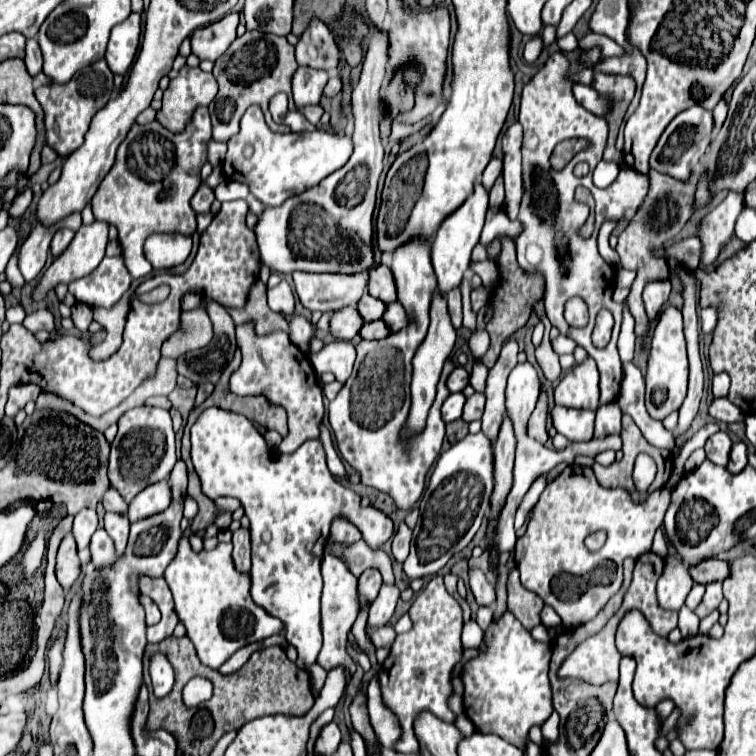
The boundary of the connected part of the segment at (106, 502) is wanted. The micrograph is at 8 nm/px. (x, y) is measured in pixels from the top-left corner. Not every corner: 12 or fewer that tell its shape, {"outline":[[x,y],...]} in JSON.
{"outline":[[110,487],[102,504],[106,511],[124,514],[128,510],[119,492]]}

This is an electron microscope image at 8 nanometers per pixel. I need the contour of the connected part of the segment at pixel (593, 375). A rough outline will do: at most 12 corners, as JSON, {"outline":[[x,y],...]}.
{"outline":[[577,363],[555,387],[555,405],[599,409],[599,371]]}

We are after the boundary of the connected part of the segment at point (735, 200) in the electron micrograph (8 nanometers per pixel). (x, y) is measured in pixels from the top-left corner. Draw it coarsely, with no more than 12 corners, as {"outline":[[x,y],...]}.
{"outline":[[729,191],[701,221],[701,259],[715,261],[729,241],[743,195]]}

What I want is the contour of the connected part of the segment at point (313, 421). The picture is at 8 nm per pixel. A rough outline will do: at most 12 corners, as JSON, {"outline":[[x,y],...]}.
{"outline":[[236,326],[233,393],[287,411],[279,451],[317,439],[325,407],[309,357],[283,331]]}

